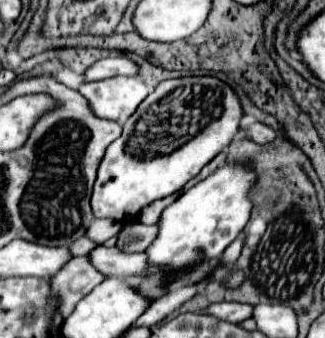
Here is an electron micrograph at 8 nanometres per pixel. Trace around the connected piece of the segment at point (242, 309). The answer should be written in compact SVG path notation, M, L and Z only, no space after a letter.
M221 302L221 304L213 304L207 310L209 314L221 318L221 320L229 320L229 322L243 322L249 320L253 314L253 306L251 304L235 304L235 302Z

